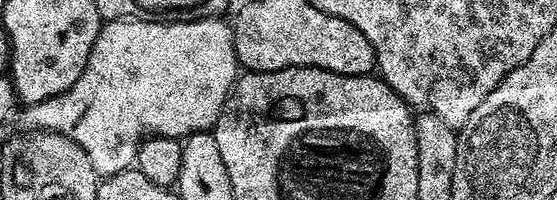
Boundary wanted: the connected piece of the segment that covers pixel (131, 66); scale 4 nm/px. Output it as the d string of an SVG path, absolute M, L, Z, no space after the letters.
M222 17L198 18L188 22L141 22L133 18L121 18L118 20L107 20L100 25L99 35L93 44L93 52L89 52L89 60L85 64L85 72L73 84L71 90L61 92L49 100L33 102L22 107L24 131L28 130L52 130L61 136L69 136L89 156L89 164L93 164L96 174L106 176L116 174L122 170L132 169L135 165L135 157L139 151L139 144L144 138L156 134L157 136L169 136L180 140L187 138L190 134L201 134L210 131L215 121L221 116L225 100L231 95L231 89L235 87L236 81L241 73L241 67L235 55L235 32L230 21L222 22Z

